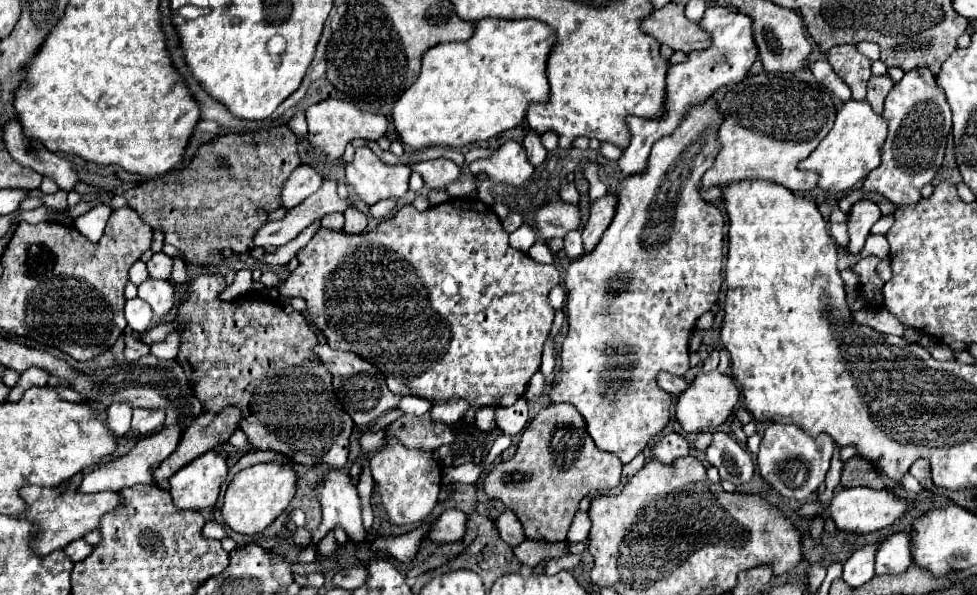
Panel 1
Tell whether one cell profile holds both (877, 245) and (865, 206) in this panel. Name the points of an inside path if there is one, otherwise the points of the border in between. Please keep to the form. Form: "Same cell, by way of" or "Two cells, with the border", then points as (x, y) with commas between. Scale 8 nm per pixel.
Two cells, with the border (855, 260), (857, 256), (860, 254), (860, 251), (862, 251), (862, 249), (864, 248), (866, 239), (869, 237), (869, 235)

